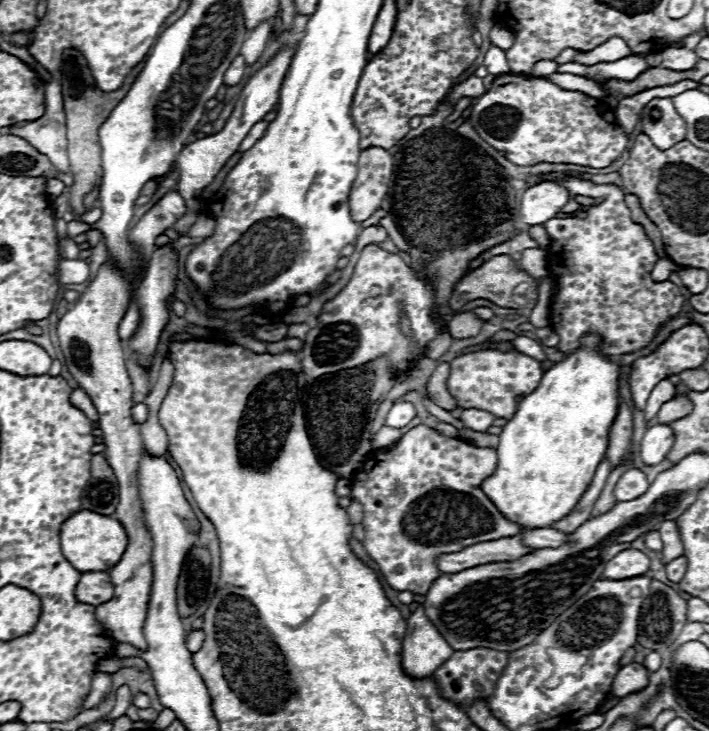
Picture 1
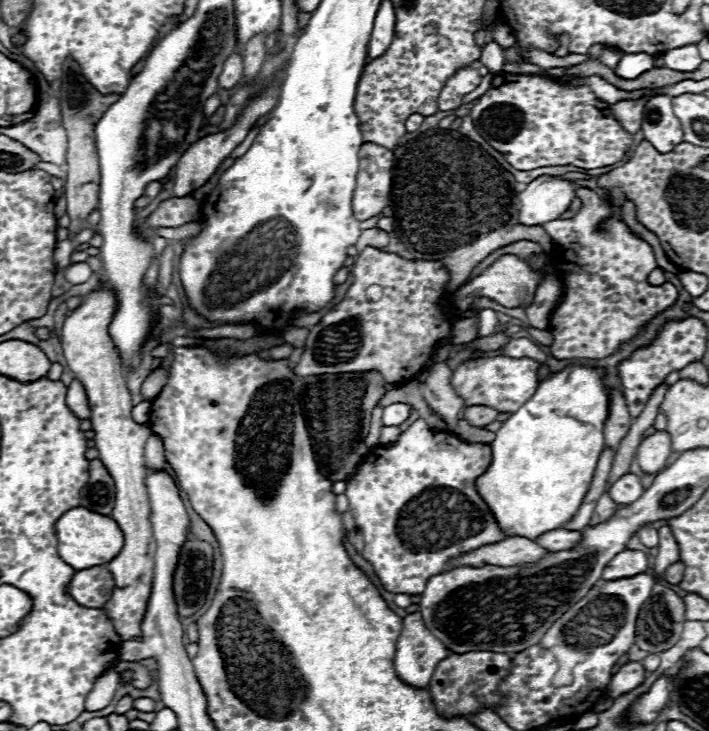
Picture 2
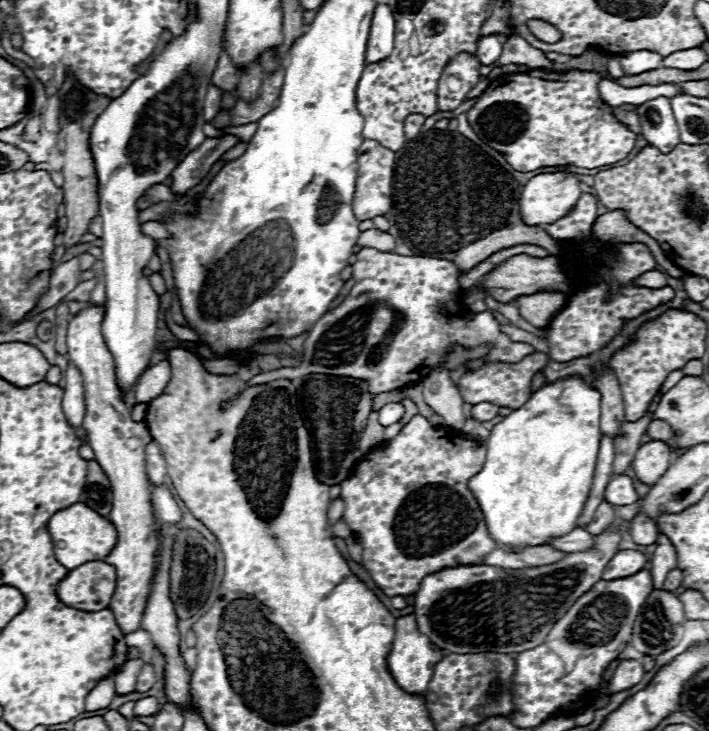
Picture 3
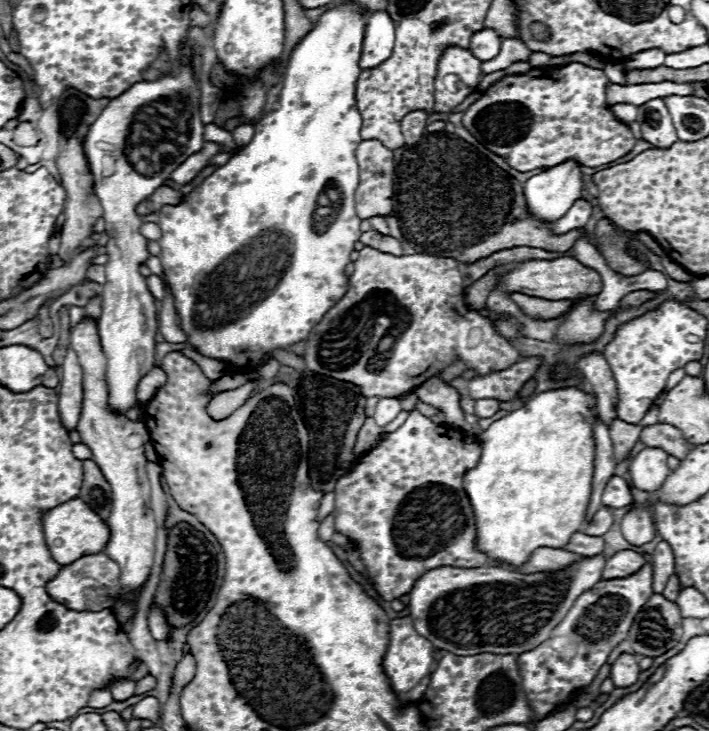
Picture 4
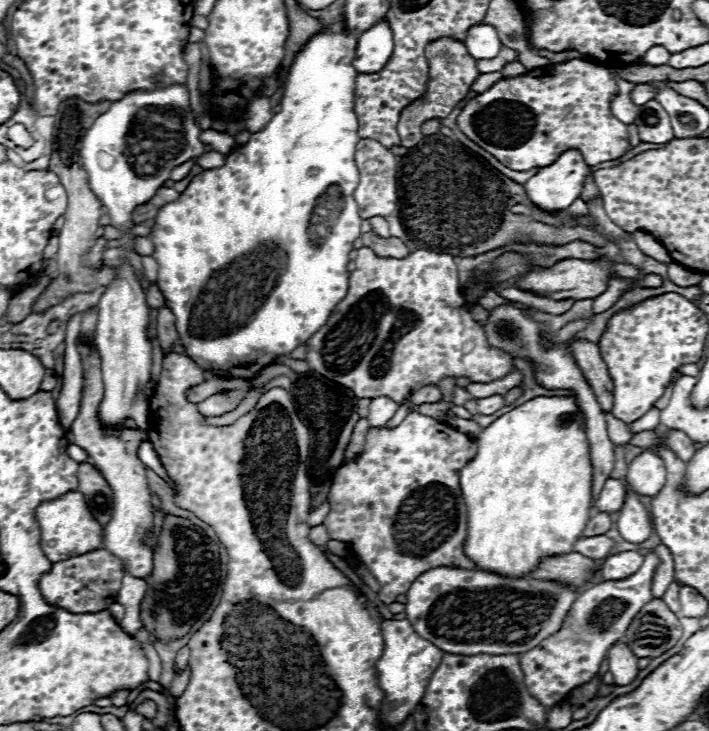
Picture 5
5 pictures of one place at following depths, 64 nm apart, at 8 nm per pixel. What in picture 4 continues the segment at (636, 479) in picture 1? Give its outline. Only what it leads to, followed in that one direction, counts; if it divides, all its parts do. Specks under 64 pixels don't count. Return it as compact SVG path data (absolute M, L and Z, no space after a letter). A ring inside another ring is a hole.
M612 476L604 488L602 504L608 508L624 508L632 502L634 502L634 498L632 498L632 490L630 490L628 482L622 476Z

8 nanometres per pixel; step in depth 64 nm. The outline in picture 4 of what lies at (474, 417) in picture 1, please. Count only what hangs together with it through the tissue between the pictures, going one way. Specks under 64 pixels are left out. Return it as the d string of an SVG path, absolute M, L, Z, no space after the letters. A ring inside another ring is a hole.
M478 400L476 402L476 416L478 418L490 418L500 410L500 402L498 400Z

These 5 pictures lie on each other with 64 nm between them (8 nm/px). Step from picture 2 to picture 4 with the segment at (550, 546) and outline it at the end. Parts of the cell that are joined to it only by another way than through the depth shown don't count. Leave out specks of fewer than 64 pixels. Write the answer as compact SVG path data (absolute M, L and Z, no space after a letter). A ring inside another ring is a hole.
M576 532L576 534L572 534L572 538L564 546L564 550L576 552L576 554L600 554L604 550L604 546L606 546L606 542L600 536L588 536L584 532Z

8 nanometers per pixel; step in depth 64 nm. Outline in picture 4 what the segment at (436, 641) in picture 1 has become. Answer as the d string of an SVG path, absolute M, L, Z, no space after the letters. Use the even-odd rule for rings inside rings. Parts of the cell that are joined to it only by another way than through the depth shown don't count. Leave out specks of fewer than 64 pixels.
M396 618L390 620L390 644L384 656L384 672L398 696L402 696L402 702L418 702L430 682L432 672L436 670L436 664L440 660L440 652L420 634L416 634L412 618Z

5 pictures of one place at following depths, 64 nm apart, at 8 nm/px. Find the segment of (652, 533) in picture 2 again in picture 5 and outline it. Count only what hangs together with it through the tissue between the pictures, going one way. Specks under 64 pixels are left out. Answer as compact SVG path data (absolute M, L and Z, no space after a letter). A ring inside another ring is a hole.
M628 490L628 502L624 502L624 510L620 510L616 528L620 530L622 538L640 544L650 538L652 534L652 520L646 506Z

